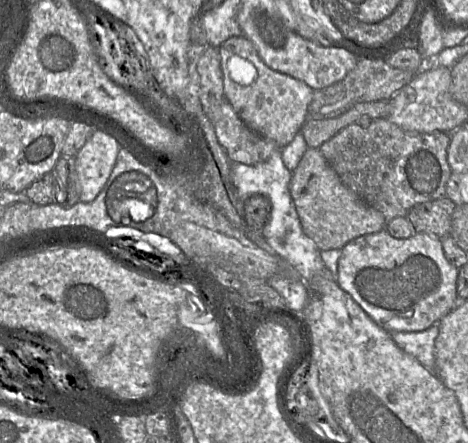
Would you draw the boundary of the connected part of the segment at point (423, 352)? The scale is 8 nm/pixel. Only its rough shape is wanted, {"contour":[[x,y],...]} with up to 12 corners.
{"contour":[[439,325],[389,332],[395,344],[435,374]]}

